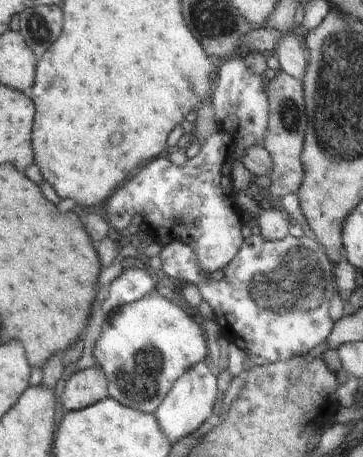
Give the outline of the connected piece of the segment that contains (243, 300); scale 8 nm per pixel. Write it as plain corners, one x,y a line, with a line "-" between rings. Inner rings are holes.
250,235
242,244
241,250
233,262
227,265
223,280
214,281
200,265
197,253
188,244
173,240
165,243
158,254
164,274
179,278
185,283
198,286
203,300
209,302
214,310
214,319
220,326
220,332
230,343
236,344
246,354
267,358
272,363
288,361
292,357
307,355
311,348
325,342
331,334
333,320
329,314
329,302
337,292
333,264
325,248
321,248
313,238
303,235
270,241
263,235

